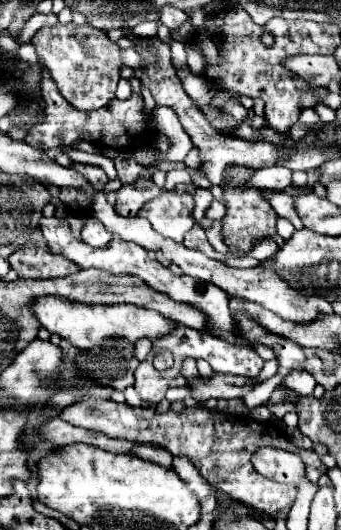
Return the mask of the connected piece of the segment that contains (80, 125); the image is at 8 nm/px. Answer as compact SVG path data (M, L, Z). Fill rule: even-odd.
M43 69L43 75L41 75L41 93L43 93L45 103L45 118L41 125L35 125L27 133L25 141L43 151L57 147L57 145L71 145L77 141L91 141L91 143L101 143L101 145L111 145L115 149L121 149L121 147L129 147L133 143L133 137L141 135L147 127L147 123L143 119L143 99L137 93L133 93L125 101L113 99L103 109L97 109L97 111L77 111L75 107L67 105L67 101L61 97L61 93L47 69ZM51 99L57 99L59 103L51 101Z

